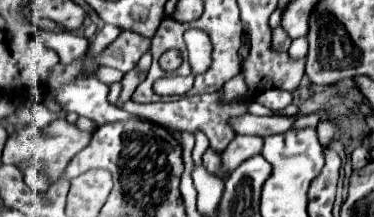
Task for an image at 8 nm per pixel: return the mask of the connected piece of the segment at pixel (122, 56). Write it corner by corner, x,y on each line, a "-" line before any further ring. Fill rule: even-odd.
122,30
120,36
112,42
112,46
108,46
108,50
100,58
86,62
86,67
89,65
87,63
100,63
102,66
116,68
120,72
130,72
140,60
140,56
148,52
148,48
150,38
136,34
132,30

